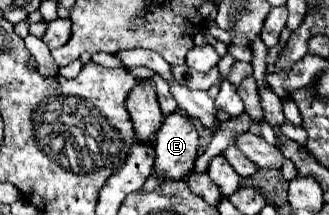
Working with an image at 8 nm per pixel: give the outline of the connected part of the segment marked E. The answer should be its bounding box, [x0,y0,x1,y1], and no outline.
[153,110,199,182]

